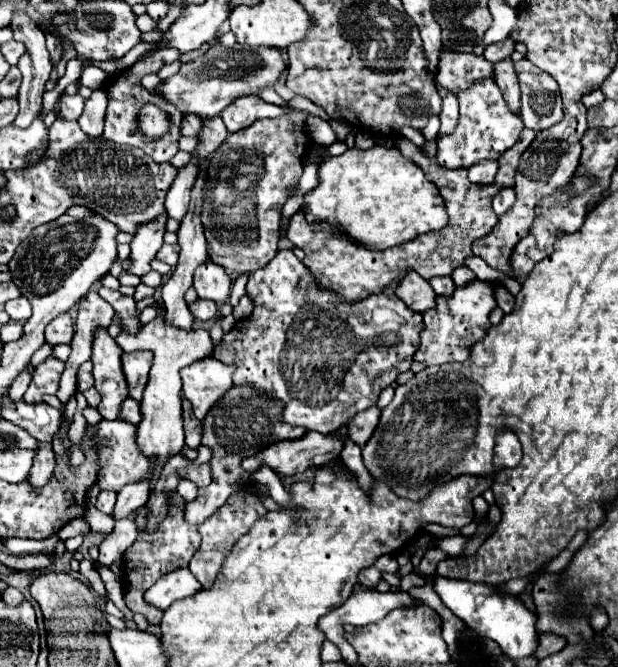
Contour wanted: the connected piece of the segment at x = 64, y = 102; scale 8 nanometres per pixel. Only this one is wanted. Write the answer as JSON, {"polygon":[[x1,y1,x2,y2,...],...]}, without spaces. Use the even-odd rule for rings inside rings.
{"polygon":[[62,95,60,111,56,113,56,117,64,119,64,121,78,121,78,117,82,115,82,109,84,109,84,99,80,95,74,95,74,97]]}

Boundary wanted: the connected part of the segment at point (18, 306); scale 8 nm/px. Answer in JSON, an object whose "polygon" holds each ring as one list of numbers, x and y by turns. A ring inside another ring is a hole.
{"polygon":[[26,297,12,299,12,301,8,301,4,307,6,307,6,313,8,313,14,321,26,321,26,319,30,317,30,313,32,313]]}

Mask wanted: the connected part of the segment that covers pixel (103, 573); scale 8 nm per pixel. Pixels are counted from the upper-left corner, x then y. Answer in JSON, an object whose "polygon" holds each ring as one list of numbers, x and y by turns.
{"polygon":[[96,563,96,571,100,573,100,577,102,577,104,585,106,585,106,591,110,593,114,605,116,605,118,609,122,609,124,619,132,619,132,613,130,613,130,609,128,609,126,603,124,603,124,591,122,591,122,583,120,583,118,575,114,575,114,573,110,571,110,567,100,567,100,563]]}

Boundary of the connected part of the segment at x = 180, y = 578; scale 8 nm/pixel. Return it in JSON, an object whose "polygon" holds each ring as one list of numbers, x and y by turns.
{"polygon":[[176,569,172,573,164,575,162,579,158,579,144,593,144,601,160,611,166,611,174,601,192,597,200,589,202,589,202,585,196,581,196,577,192,577,192,573,188,569]]}

